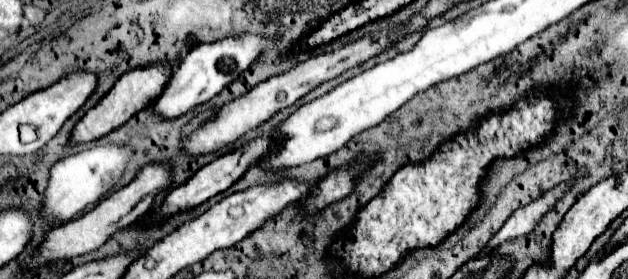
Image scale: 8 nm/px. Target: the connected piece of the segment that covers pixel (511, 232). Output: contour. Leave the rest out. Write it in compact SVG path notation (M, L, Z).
M560 184L554 190L546 192L542 198L534 200L532 204L522 206L520 210L516 210L508 222L502 226L502 230L492 238L492 244L488 244L488 250L494 250L498 244L516 238L516 236L524 236L528 232L534 230L534 224L552 208L552 204L568 190L568 184Z

